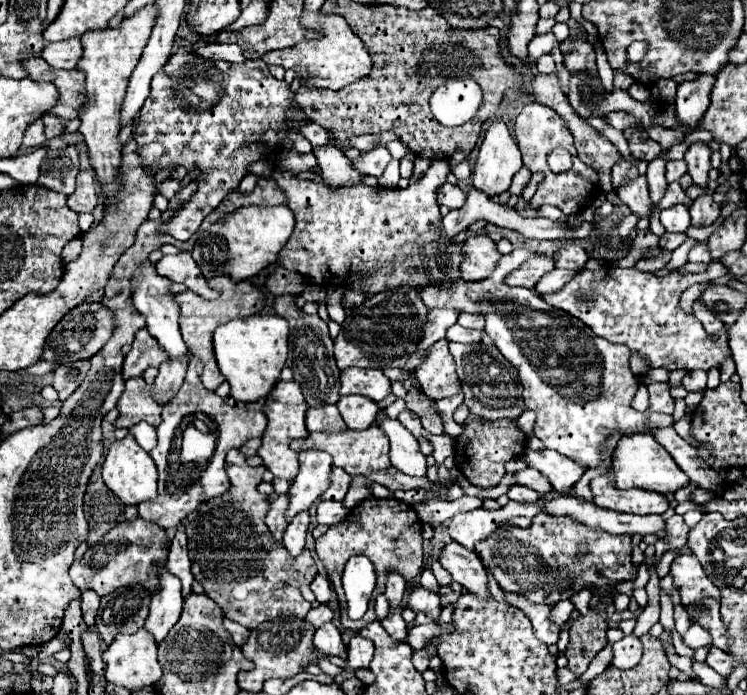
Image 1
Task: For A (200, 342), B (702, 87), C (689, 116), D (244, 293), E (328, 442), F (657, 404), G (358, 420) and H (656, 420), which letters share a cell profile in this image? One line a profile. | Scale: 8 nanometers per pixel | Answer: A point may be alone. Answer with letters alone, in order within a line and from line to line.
A D
B C
E
F
G
H

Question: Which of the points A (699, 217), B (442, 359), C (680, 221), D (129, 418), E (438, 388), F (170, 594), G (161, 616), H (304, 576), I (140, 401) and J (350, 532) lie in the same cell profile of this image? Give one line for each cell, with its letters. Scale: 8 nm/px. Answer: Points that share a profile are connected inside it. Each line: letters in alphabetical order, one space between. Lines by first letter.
A
B E
C
D I
F G
H
J

